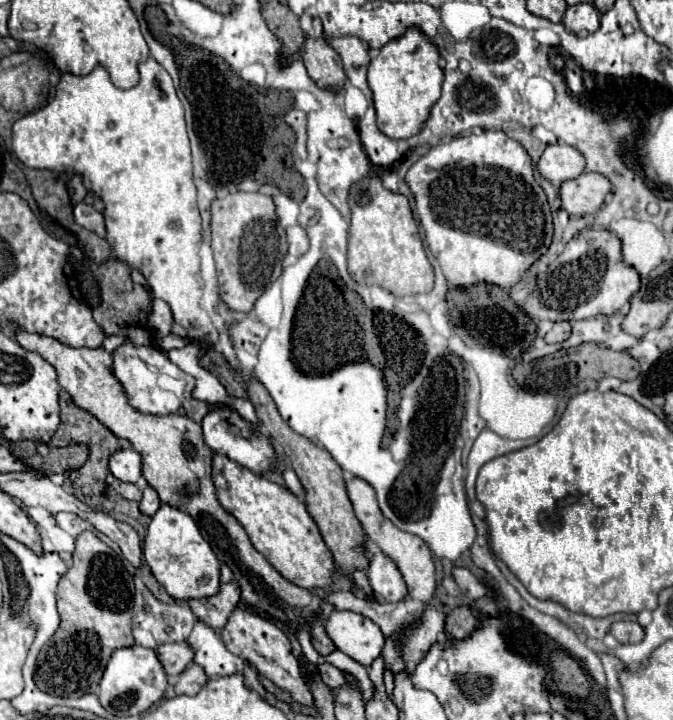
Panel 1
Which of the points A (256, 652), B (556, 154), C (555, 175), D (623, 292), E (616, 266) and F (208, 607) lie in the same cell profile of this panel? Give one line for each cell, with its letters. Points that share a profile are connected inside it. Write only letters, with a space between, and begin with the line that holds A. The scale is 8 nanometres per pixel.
A
B C
D E
F

